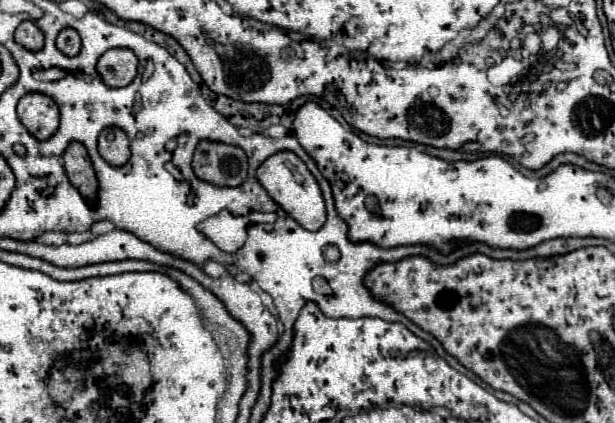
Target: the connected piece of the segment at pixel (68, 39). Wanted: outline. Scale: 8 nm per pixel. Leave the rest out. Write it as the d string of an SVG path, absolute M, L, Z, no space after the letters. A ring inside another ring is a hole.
M62 29L62 31L58 33L56 47L58 47L64 55L74 57L74 55L80 53L80 47L82 47L82 43L80 43L80 35L78 35L74 29Z

